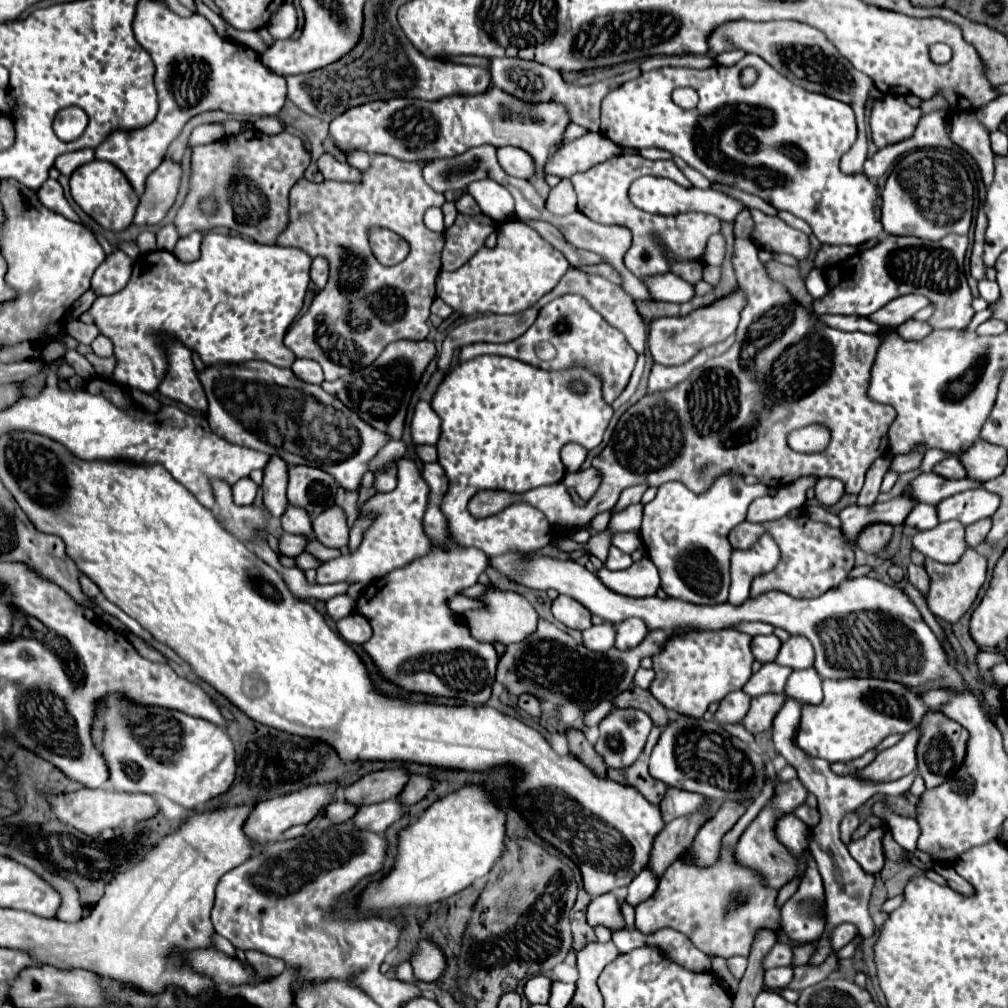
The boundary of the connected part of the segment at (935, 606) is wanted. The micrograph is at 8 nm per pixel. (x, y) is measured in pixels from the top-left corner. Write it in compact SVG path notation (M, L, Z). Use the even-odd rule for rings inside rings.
M968 548L964 556L956 564L940 564L936 560L926 558L926 572L930 576L930 592L928 592L928 608L938 618L954 624L976 600L980 586L986 580L986 558L976 554L974 548Z

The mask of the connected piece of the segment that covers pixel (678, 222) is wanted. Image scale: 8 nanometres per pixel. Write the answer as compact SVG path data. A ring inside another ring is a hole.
M614 156L602 164L596 164L594 168L574 174L572 186L577 194L577 207L580 212L584 212L590 220L600 222L600 224L618 224L626 226L632 232L632 246L628 248L624 262L630 272L634 272L638 278L646 276L660 276L670 272L670 260L666 260L666 252L672 254L678 260L696 260L702 262L702 256L706 252L706 242L712 234L720 232L720 220L716 216L706 216L706 214L676 214L676 216L656 216L648 214L644 210L638 210L630 198L628 198L628 188L630 184L640 178L640 176L664 176L681 186L690 188L690 181L674 166L670 160L646 160L640 156Z

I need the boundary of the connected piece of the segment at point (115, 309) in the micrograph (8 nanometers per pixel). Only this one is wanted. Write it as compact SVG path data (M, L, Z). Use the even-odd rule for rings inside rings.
M206 234L200 248L200 258L182 262L168 250L140 254L134 262L134 272L124 290L112 296L98 296L88 314L94 318L98 330L114 344L116 368L114 380L134 390L154 394L168 372L168 356L162 346L164 336L174 336L186 348L196 352L206 366L214 364L244 364L250 360L264 360L278 368L290 368L296 356L284 346L286 328L292 324L302 308L308 290L308 270L312 258L300 248L268 246L250 242L242 236Z

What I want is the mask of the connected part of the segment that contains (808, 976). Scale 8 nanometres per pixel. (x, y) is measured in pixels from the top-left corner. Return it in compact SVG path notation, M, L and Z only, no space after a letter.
M832 952L832 954L830 954L822 964L818 964L818 966L814 966L814 964L796 966L796 968L794 968L794 980L792 980L792 984L790 984L788 988L801 991L804 990L806 986L810 986L810 984L822 982L824 978L828 978L830 972L838 970L838 962L840 962L840 960L838 960L836 952Z

